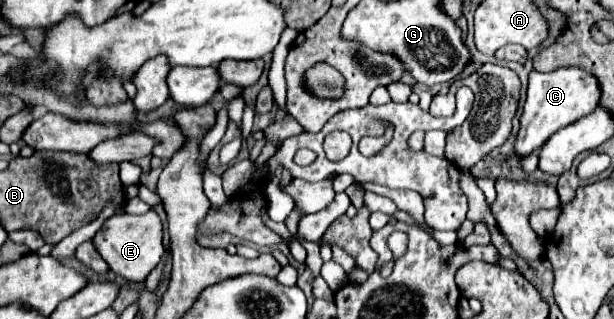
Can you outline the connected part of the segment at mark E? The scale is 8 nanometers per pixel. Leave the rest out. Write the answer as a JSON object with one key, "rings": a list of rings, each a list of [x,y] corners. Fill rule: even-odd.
{"rings":[[[152,209],[144,215],[114,215],[112,219],[104,221],[100,231],[92,237],[92,245],[116,275],[142,283],[146,275],[160,263],[164,253],[162,221]]]}

